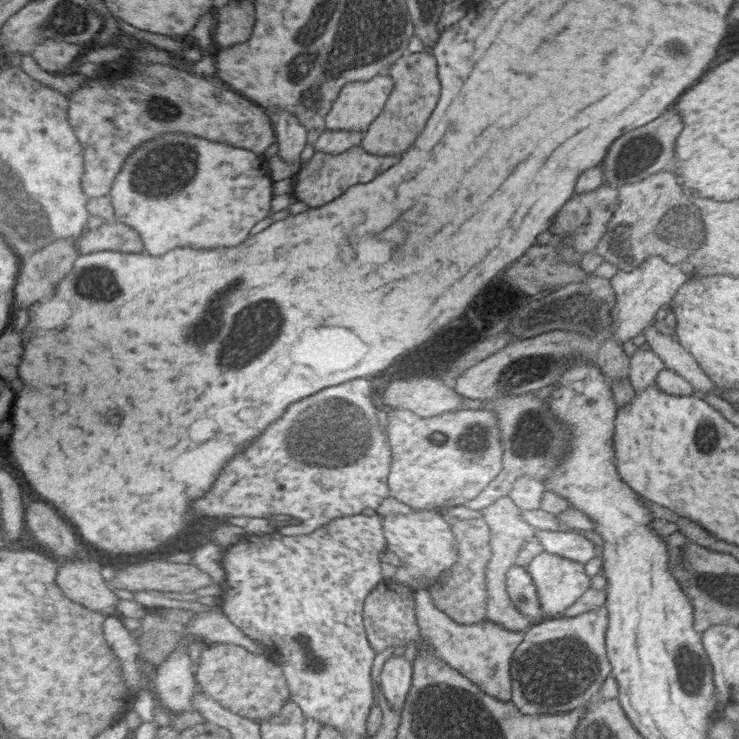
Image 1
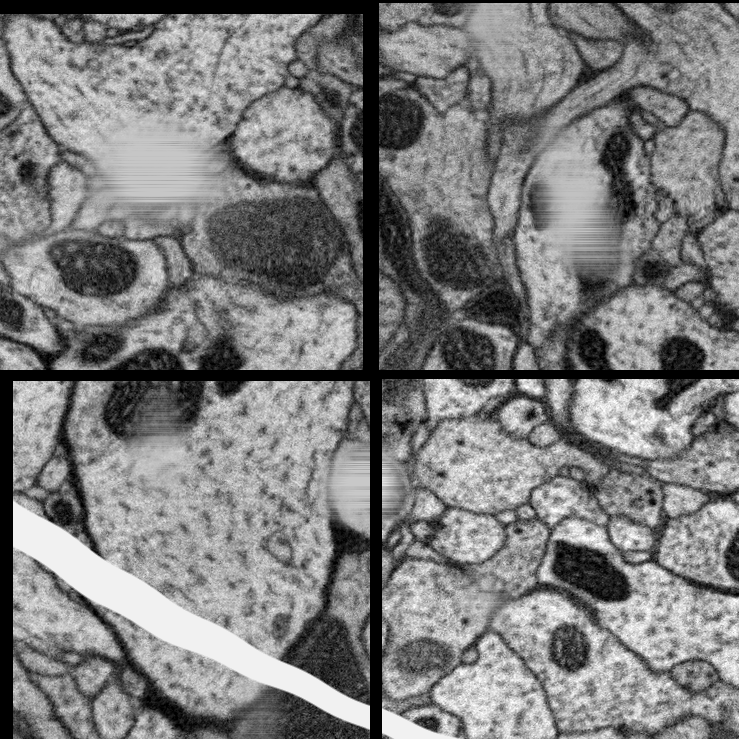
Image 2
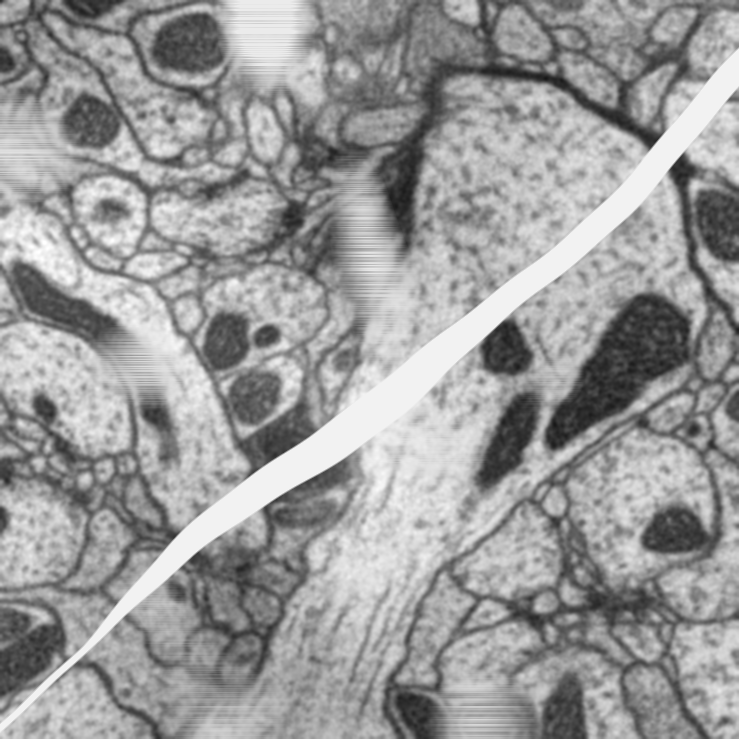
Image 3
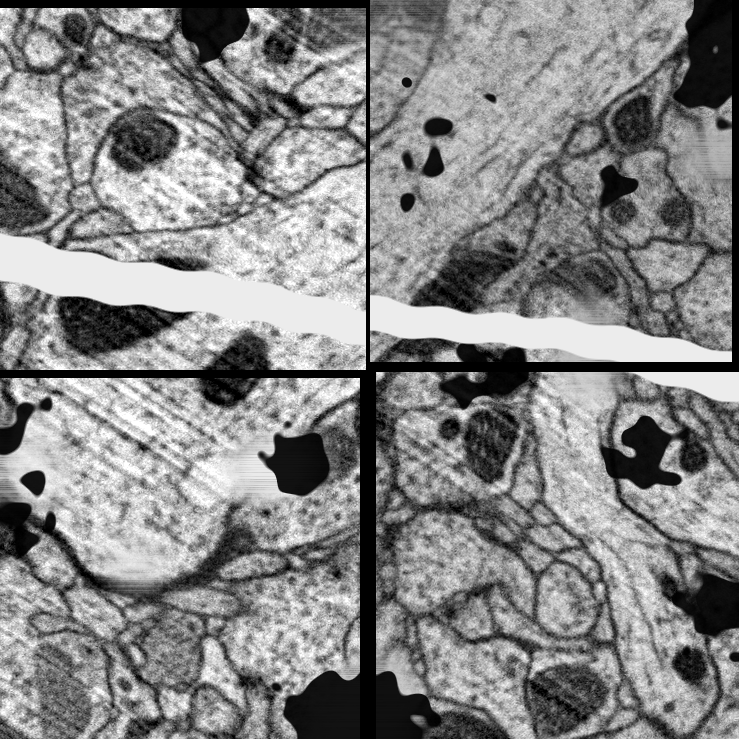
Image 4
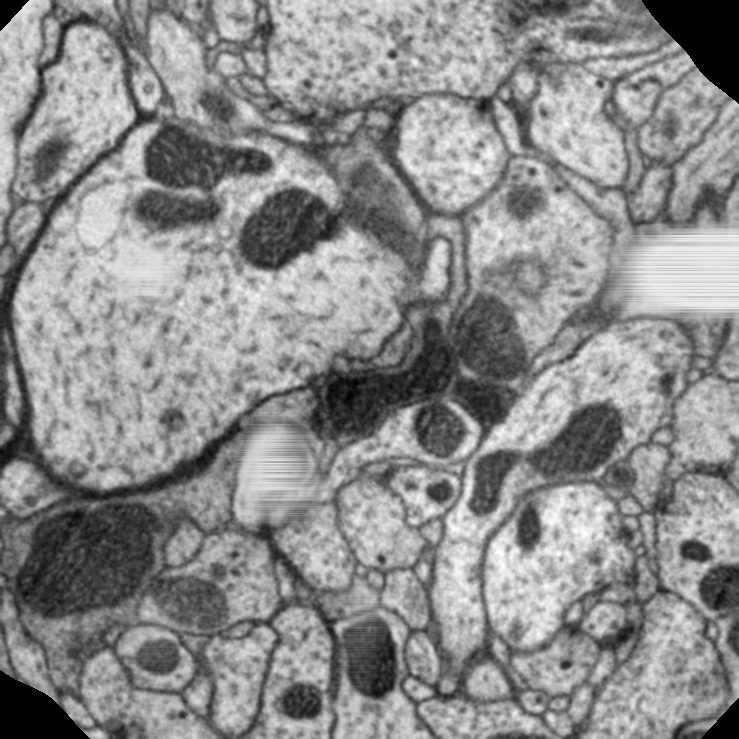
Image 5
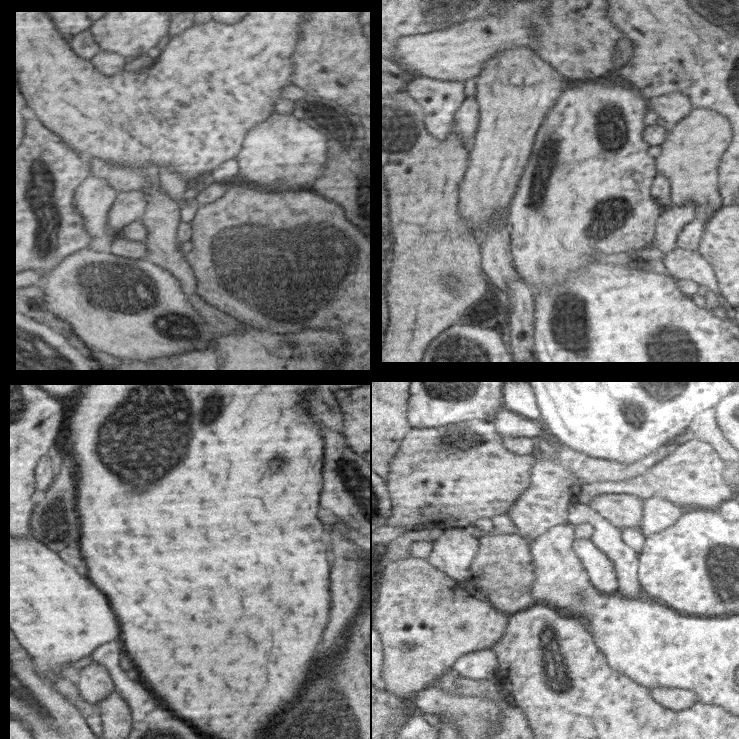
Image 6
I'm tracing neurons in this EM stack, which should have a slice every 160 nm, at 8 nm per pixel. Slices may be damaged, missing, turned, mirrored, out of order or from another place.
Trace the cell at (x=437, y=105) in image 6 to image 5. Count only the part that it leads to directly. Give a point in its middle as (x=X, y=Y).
(x=636, y=95)

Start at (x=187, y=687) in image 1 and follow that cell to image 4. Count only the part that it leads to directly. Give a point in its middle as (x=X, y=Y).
(x=138, y=701)

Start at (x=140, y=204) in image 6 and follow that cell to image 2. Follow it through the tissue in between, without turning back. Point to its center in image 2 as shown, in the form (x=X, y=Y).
(x=96, y=211)

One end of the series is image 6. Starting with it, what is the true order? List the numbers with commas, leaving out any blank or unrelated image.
6, 2, 5, 3, 4, 1

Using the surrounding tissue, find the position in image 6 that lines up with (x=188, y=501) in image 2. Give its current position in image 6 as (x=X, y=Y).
(x=178, y=519)

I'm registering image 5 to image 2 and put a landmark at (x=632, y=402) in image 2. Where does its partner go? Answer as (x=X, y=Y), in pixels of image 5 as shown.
(x=528, y=551)

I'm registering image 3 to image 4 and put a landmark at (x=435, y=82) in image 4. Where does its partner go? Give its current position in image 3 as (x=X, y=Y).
(x=394, y=649)

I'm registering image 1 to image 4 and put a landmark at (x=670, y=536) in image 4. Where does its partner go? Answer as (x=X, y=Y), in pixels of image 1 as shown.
(x=677, y=509)

